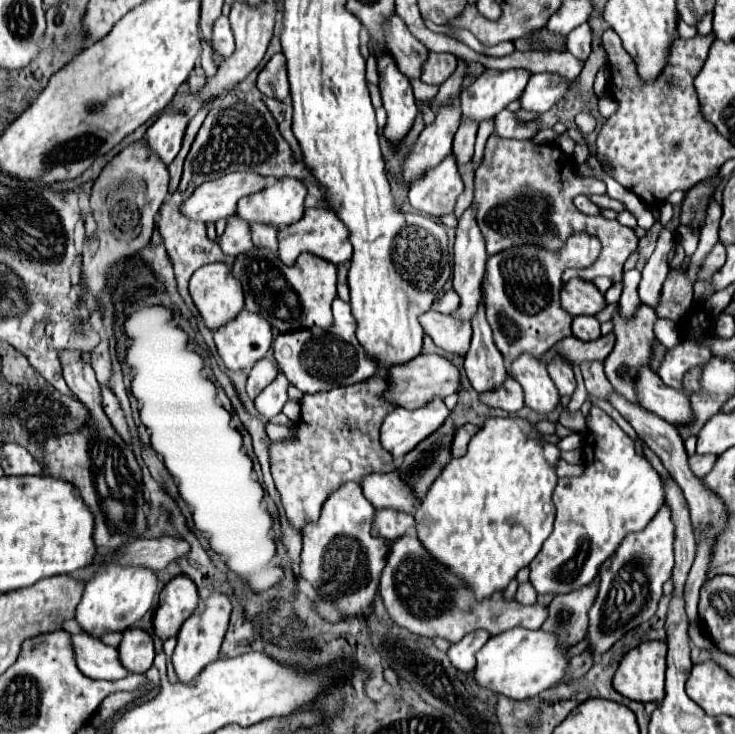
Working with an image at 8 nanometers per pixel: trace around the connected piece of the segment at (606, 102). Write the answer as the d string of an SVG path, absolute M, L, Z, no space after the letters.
M600 98L598 101L599 112L604 118L610 117L618 108L618 103L610 98Z

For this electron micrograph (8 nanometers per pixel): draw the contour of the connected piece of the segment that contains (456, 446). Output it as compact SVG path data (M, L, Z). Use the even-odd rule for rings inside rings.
M470 423L468 425L462 425L456 431L456 435L452 439L452 457L462 457L466 453L466 447L468 447L470 439L476 435L476 431L478 431L478 427L476 425L470 425Z

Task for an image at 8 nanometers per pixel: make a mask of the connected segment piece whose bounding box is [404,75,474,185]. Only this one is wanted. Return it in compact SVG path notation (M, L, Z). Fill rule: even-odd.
M472 75L464 77L460 91L446 103L440 105L436 111L436 119L434 123L426 125L418 145L414 145L410 157L404 163L404 183L410 185L412 179L420 177L420 173L424 173L430 167L436 167L446 155L452 153L452 139L454 133L460 125L460 93L474 81Z

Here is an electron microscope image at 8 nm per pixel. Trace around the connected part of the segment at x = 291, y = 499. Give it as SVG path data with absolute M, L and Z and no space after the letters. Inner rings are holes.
M374 375L368 381L360 381L348 387L336 387L332 391L322 391L314 395L304 395L302 399L302 415L298 421L298 433L296 441L284 441L284 443L272 443L270 451L270 463L272 463L272 477L276 483L276 489L280 493L288 523L302 533L302 529L308 523L318 521L320 509L324 501L344 483L354 481L362 483L362 479L370 473L390 473L396 471L392 455L380 445L380 425L384 417L394 409L392 403L386 403L382 399L382 393L386 391L388 383L380 375Z

